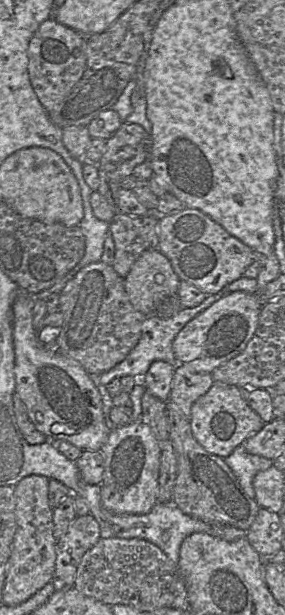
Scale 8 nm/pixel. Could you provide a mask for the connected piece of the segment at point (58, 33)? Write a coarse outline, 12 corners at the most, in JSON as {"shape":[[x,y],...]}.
{"shape":[[48,18],[28,47],[29,79],[59,111],[87,67],[82,34]]}

